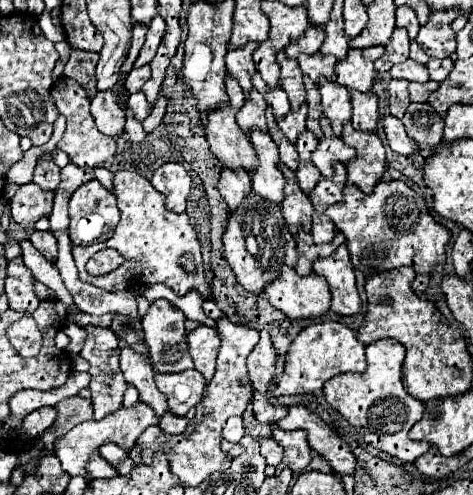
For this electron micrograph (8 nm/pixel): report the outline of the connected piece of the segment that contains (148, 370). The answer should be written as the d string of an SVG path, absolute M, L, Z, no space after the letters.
M120 336L118 342L120 342L120 368L126 382L134 384L140 392L140 400L144 400L148 406L152 406L152 410L158 416L162 416L168 410L168 406L166 406L166 396L154 384L152 362L140 352L132 350Z

